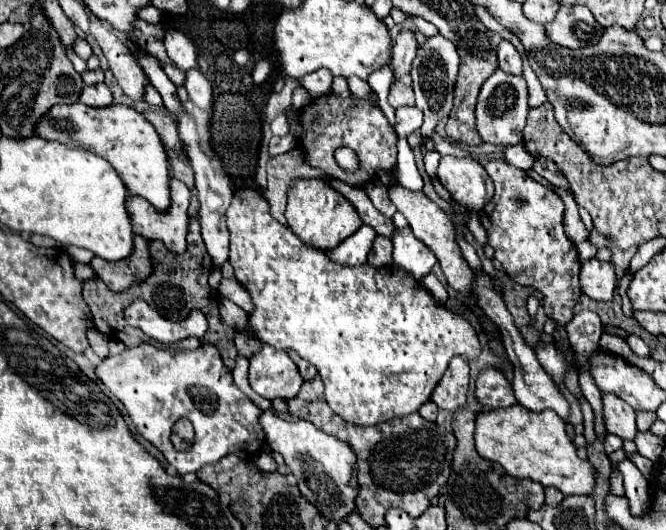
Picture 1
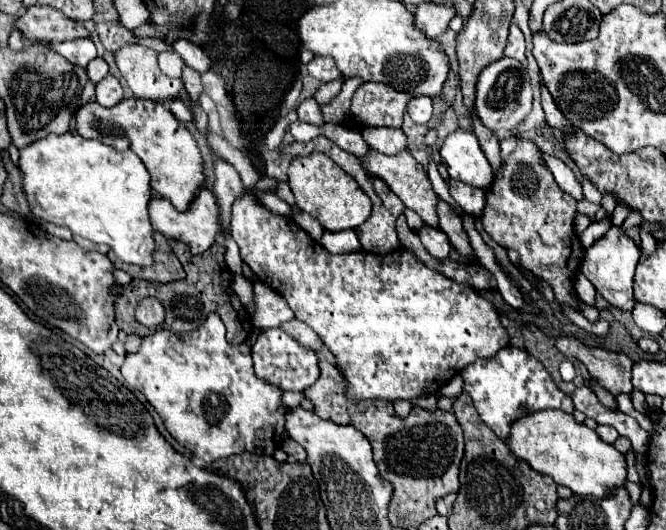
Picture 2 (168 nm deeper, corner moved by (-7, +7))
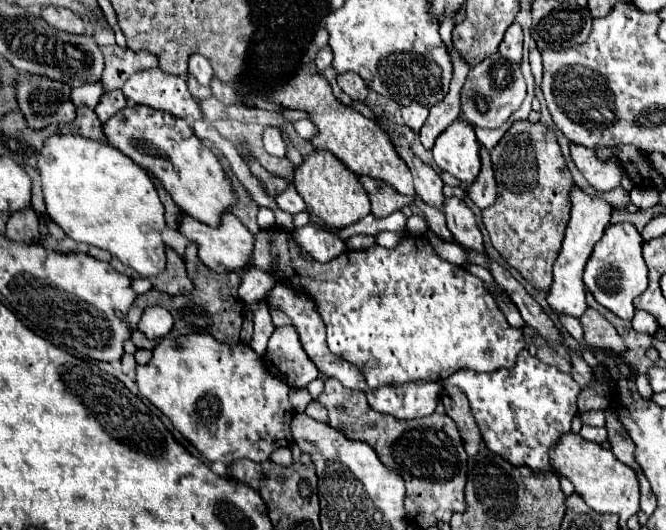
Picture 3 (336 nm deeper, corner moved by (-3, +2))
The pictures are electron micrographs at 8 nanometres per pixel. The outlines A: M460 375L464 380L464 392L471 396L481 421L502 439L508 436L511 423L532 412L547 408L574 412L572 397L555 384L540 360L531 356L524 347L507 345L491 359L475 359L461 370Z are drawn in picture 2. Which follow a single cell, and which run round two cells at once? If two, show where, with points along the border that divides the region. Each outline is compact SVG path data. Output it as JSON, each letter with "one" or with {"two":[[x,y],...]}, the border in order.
{"A":"one"}

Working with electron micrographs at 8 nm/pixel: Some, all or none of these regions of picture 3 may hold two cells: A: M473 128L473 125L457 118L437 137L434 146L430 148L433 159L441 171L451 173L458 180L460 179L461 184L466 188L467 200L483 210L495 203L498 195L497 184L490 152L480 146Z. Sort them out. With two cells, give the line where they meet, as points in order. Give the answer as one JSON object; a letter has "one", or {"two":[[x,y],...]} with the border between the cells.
{"A":{"two":[[480,146],[480,168],[478,174],[465,187]]}}

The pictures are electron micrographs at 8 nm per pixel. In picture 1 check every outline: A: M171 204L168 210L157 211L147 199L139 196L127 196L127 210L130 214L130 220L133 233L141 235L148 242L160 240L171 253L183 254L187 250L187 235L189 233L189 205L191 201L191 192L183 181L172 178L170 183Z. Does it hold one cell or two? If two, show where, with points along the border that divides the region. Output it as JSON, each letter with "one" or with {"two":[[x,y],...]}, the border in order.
{"A":"one"}

